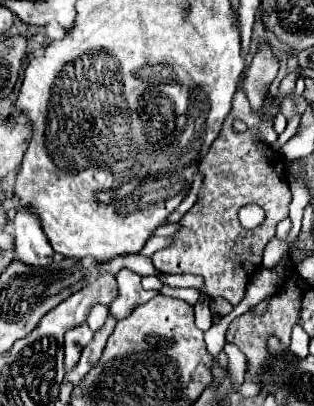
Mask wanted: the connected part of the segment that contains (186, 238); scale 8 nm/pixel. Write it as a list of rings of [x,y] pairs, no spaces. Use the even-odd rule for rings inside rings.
[[[243,80],[237,84],[233,108],[225,118],[217,140],[211,144],[207,156],[199,164],[203,184],[197,202],[179,220],[181,228],[173,234],[171,246],[157,250],[151,256],[153,266],[159,272],[197,274],[203,278],[203,292],[209,298],[221,296],[231,304],[239,304],[245,294],[249,274],[253,274],[261,266],[265,244],[275,236],[275,226],[289,214],[291,190],[285,174],[281,172],[281,156],[257,134],[259,122],[265,118],[275,118],[277,112],[279,98],[273,98],[271,94],[265,96],[261,110],[255,112],[243,92]],[[235,118],[247,124],[247,130],[243,134],[233,132]],[[247,204],[257,204],[265,210],[265,220],[253,230],[245,230],[237,218],[239,208]]]

